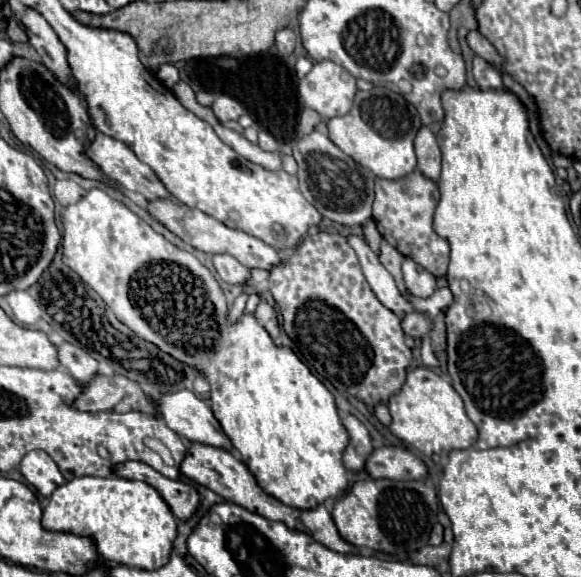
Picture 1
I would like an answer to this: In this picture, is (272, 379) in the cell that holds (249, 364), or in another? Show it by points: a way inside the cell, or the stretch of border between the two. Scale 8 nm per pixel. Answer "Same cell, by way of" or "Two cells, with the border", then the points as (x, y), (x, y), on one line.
Same cell, by way of (258, 376)

